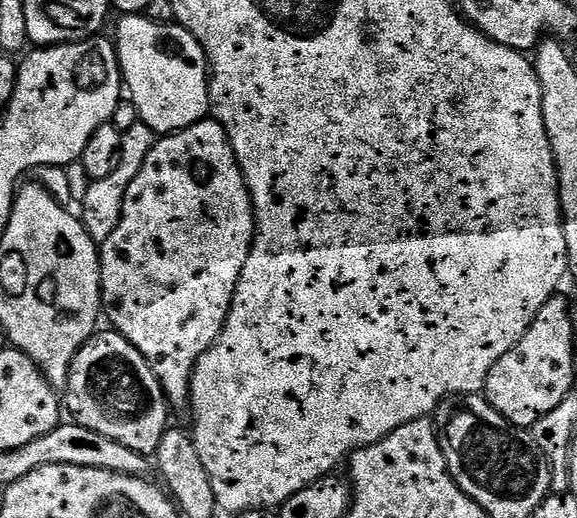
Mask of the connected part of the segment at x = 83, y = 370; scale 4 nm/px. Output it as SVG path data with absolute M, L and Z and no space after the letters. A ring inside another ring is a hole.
M105 328L100 332L94 332L90 338L79 348L79 352L75 356L75 360L71 364L69 369L69 385L67 387L67 393L69 393L69 402L67 398L67 410L71 413L72 421L78 422L83 428L91 428L91 432L100 432L103 436L111 436L111 440L119 440L119 444L127 444L127 448L131 448L135 452L146 456L156 455L159 448L159 440L163 440L165 431L170 429L171 422L169 422L169 413L171 413L171 407L169 399L166 398L163 388L159 384L159 380L155 376L153 367L149 365L149 361L144 358L140 352L122 335L117 333L112 328Z

